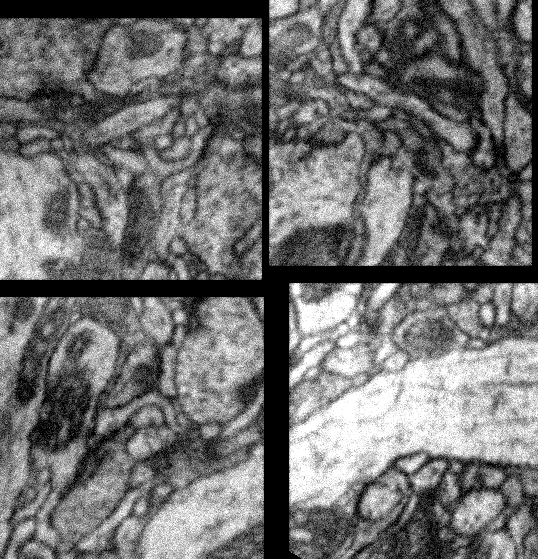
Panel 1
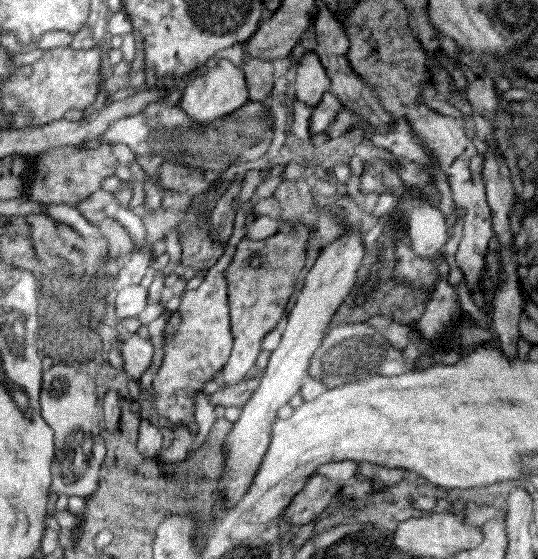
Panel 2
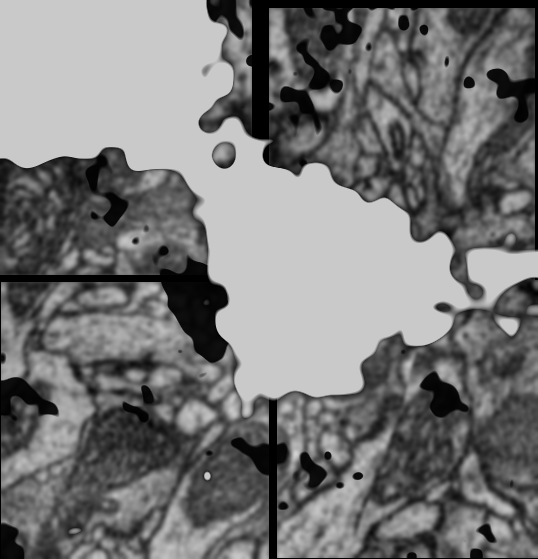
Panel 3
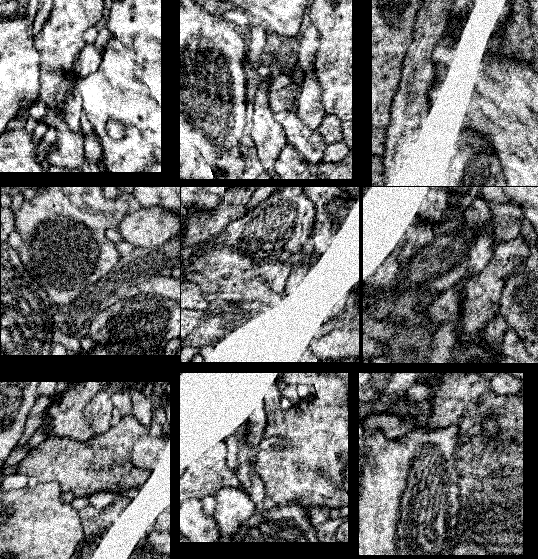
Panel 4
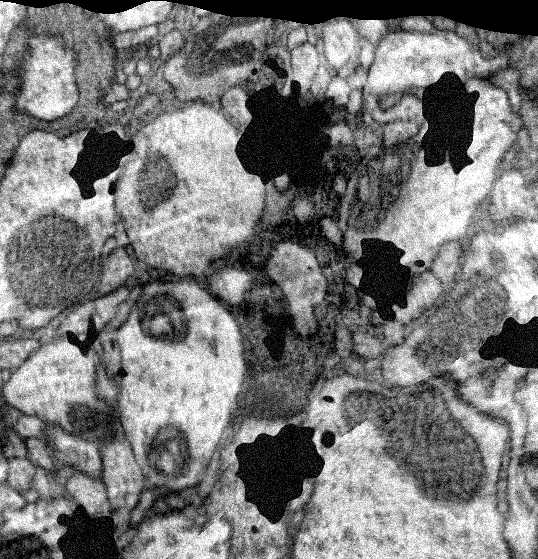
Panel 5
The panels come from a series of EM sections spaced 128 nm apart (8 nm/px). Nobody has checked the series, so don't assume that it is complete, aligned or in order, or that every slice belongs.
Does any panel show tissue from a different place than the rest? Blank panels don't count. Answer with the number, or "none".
5

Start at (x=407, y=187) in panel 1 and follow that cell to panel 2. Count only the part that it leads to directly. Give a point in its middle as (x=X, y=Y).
(x=245, y=447)

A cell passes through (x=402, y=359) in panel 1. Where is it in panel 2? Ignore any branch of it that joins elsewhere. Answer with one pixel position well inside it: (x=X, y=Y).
(x=311, y=390)

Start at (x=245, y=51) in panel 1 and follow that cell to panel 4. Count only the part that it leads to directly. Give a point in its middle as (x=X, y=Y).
(x=148, y=228)

